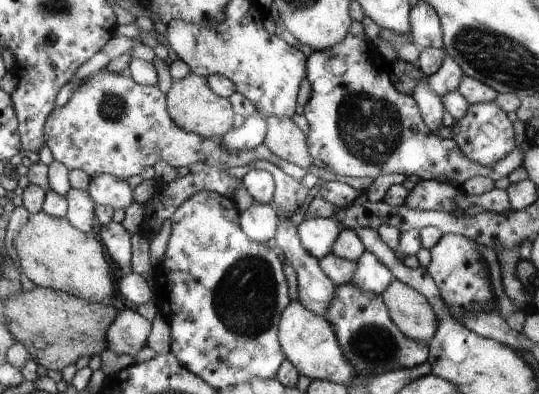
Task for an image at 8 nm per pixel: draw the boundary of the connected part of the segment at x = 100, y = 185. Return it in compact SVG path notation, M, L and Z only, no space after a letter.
M110 174L91 177L87 192L95 200L96 205L108 205L113 209L125 210L134 201L132 189L128 187L128 183Z

